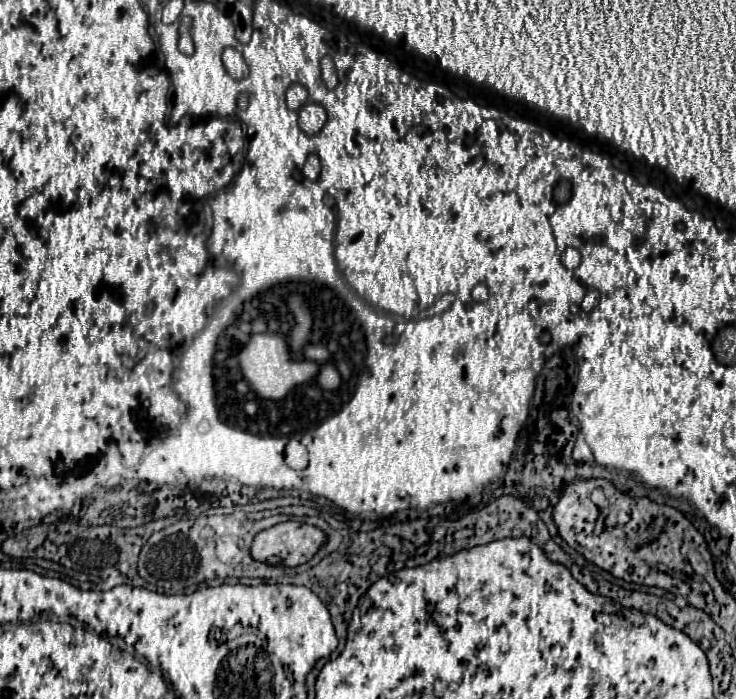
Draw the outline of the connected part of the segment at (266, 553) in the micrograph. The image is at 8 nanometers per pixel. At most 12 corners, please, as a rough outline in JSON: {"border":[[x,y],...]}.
{"border":[[284,521],[260,531],[252,557],[308,563],[326,543],[316,525]]}

